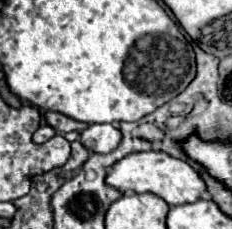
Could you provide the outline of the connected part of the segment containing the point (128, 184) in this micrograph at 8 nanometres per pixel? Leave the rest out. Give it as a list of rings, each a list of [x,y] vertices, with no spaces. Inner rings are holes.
[[[153,150],[127,154],[127,158],[121,158],[119,162],[115,162],[115,166],[111,166],[111,170],[107,172],[105,182],[109,186],[113,186],[115,190],[119,190],[121,194],[127,194],[127,192],[137,192],[137,194],[151,192],[151,194],[163,198],[169,206],[195,202],[205,192],[203,180],[199,178],[199,174],[185,160],[173,158],[173,156],[165,154],[165,152],[153,152]]]

